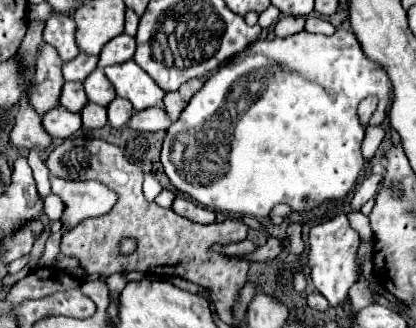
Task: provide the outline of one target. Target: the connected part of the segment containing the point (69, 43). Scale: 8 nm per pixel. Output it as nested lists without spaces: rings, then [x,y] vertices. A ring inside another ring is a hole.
[[[66,16],[48,18],[44,28],[44,42],[54,46],[64,62],[72,60],[80,52],[74,42],[74,20]]]

